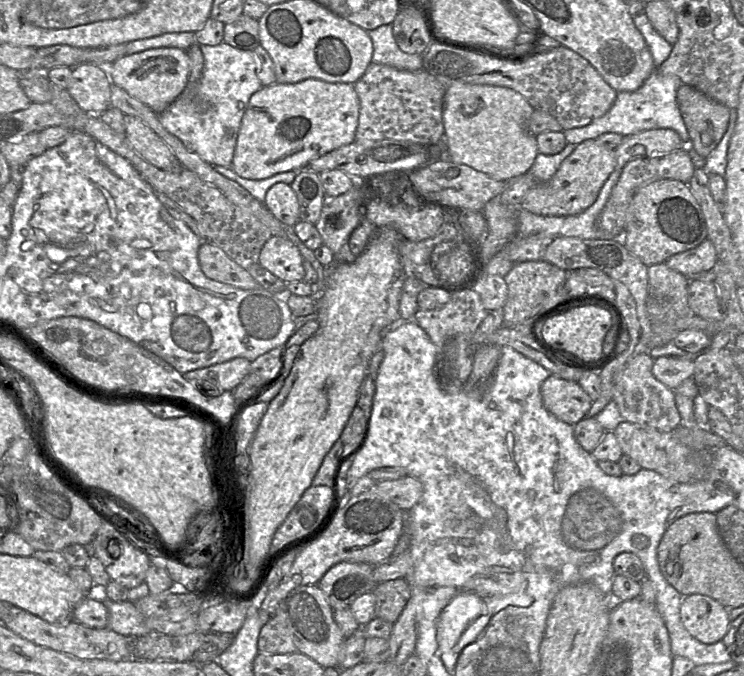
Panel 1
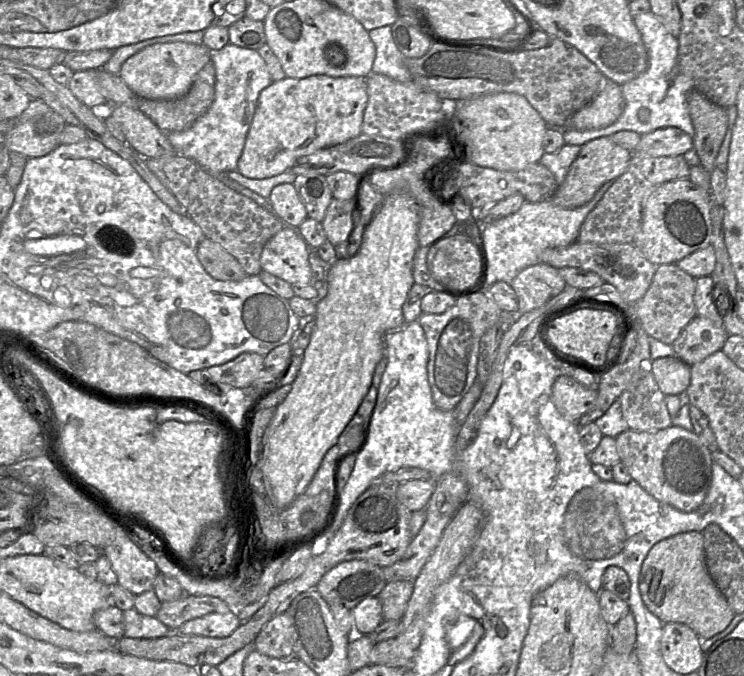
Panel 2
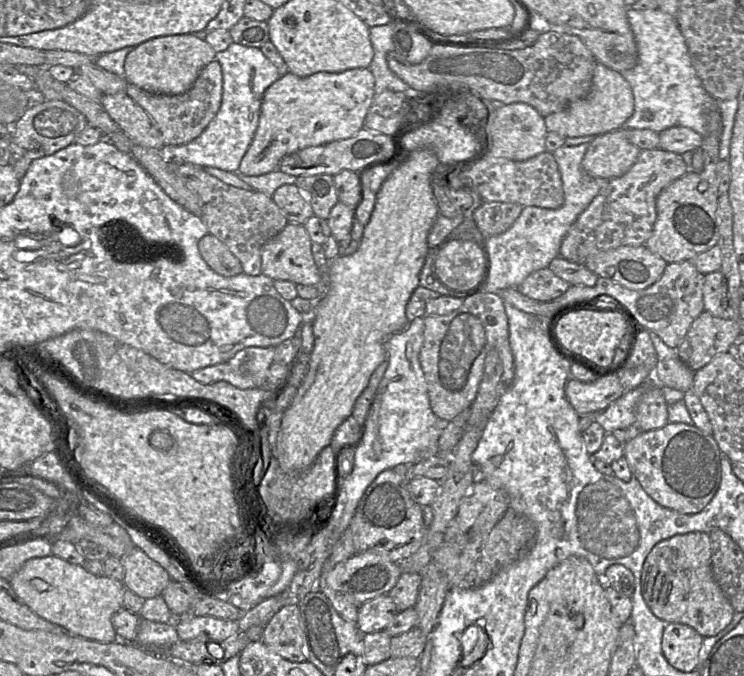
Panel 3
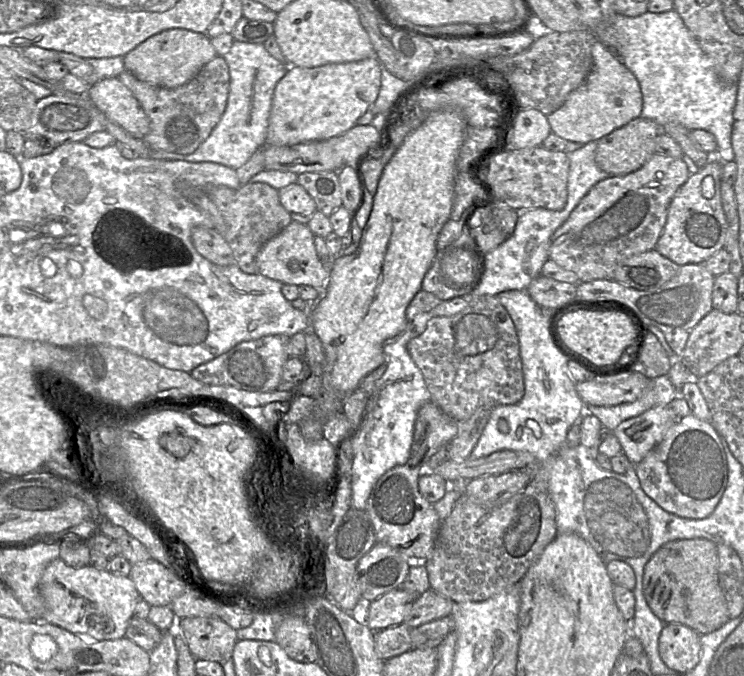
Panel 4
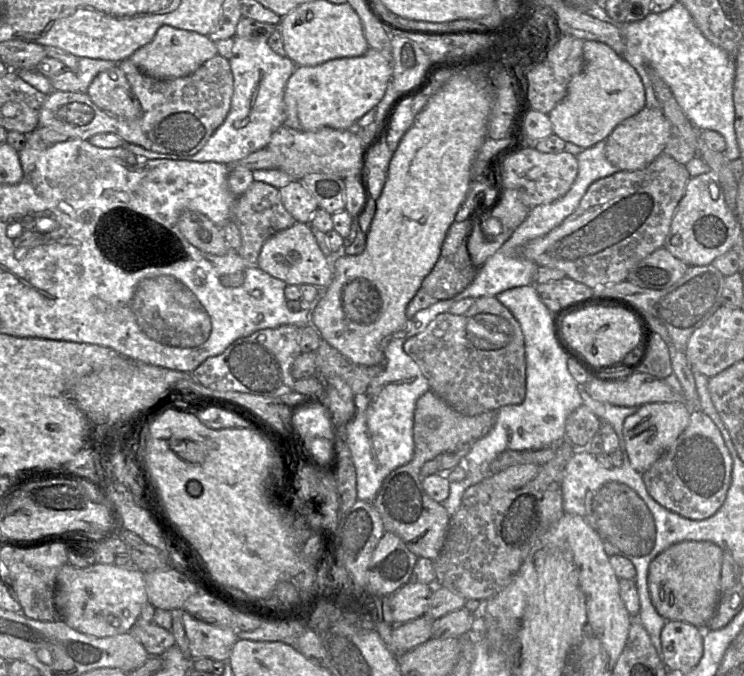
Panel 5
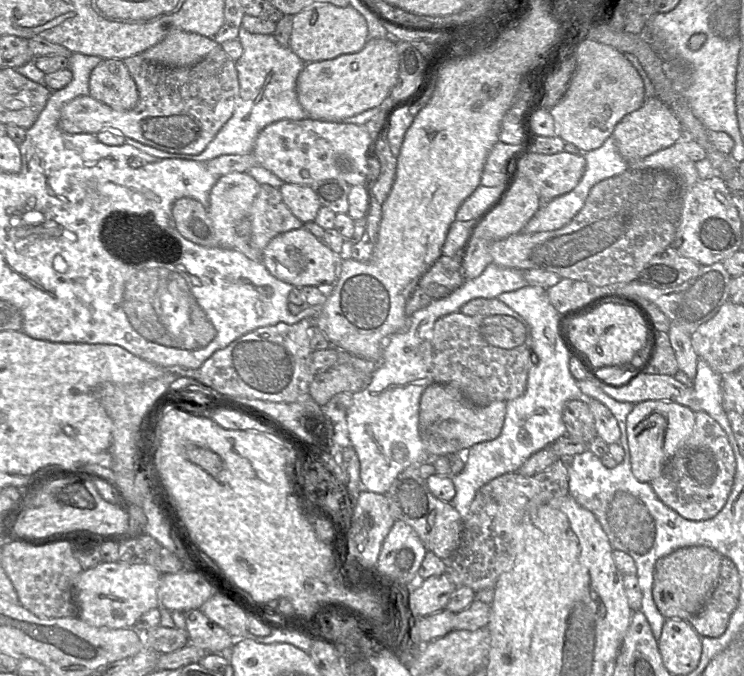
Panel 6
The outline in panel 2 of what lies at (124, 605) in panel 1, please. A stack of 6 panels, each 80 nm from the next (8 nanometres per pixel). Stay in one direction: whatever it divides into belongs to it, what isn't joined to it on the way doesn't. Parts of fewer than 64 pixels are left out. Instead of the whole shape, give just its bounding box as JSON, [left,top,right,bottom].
[123,608,178,638]

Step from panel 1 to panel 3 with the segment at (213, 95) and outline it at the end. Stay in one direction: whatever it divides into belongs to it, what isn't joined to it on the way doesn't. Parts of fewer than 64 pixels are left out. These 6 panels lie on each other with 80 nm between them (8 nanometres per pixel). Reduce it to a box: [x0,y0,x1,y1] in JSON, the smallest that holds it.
[161,42,297,197]

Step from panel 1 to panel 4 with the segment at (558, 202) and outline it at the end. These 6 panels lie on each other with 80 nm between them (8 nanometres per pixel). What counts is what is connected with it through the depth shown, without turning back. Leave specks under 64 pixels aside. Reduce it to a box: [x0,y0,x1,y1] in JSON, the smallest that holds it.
[595,116,663,176]

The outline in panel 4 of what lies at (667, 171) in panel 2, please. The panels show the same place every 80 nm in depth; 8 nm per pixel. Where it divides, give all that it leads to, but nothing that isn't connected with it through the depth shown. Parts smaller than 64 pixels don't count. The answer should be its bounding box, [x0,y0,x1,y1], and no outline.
[549,153,689,282]

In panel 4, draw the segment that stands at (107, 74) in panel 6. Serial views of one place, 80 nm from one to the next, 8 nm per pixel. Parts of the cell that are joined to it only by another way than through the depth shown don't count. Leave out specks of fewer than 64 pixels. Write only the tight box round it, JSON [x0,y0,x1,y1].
[87,77,150,139]

